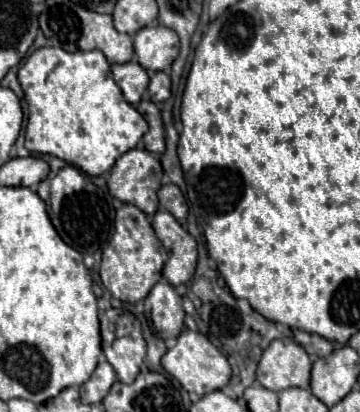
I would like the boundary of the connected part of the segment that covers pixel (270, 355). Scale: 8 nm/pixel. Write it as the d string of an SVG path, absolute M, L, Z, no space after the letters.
M282 337L274 339L262 353L256 379L270 391L310 387L310 367L308 353L292 337Z

